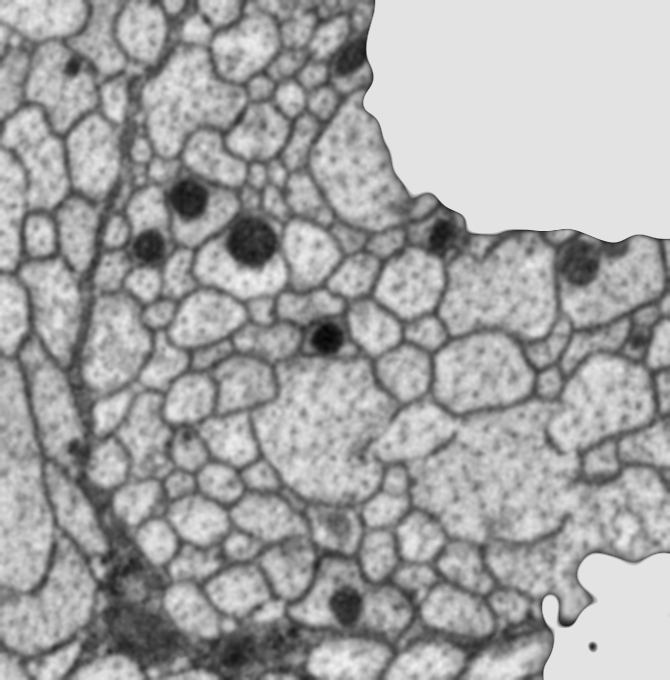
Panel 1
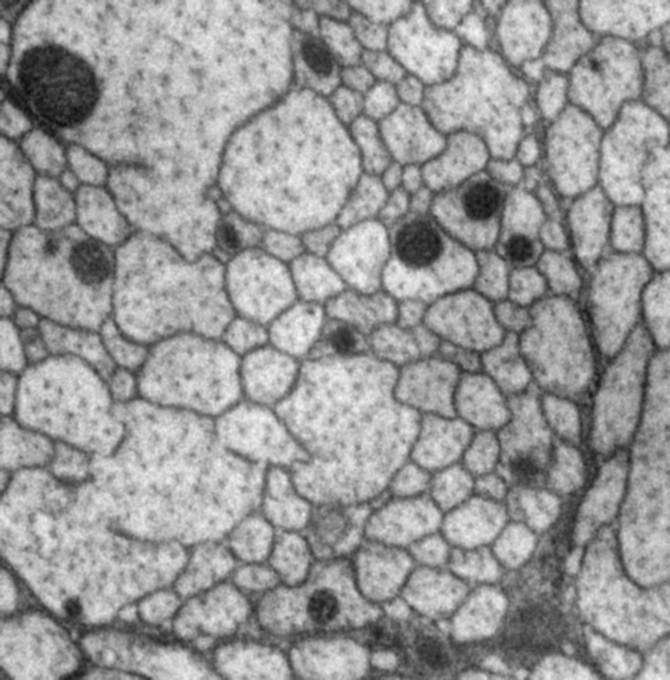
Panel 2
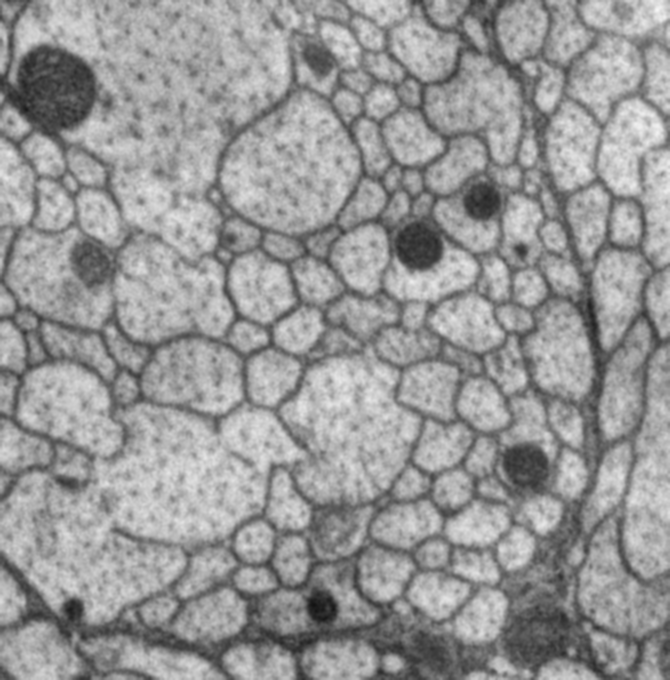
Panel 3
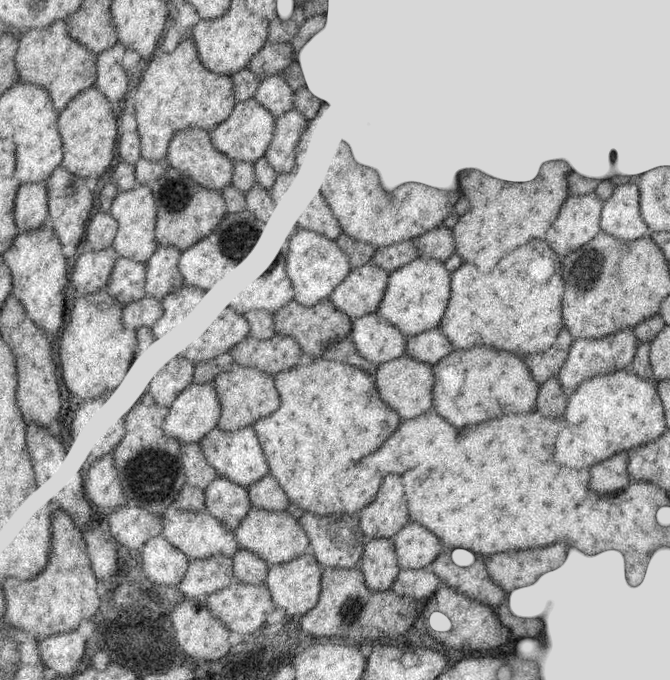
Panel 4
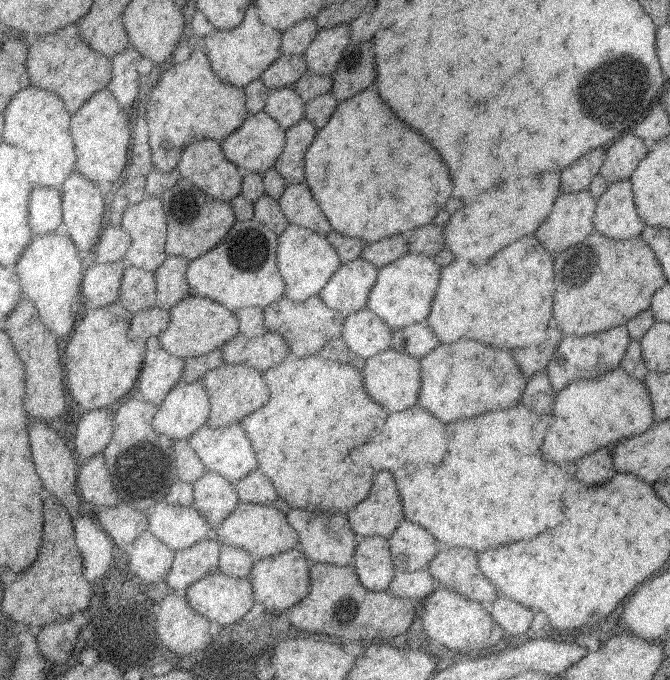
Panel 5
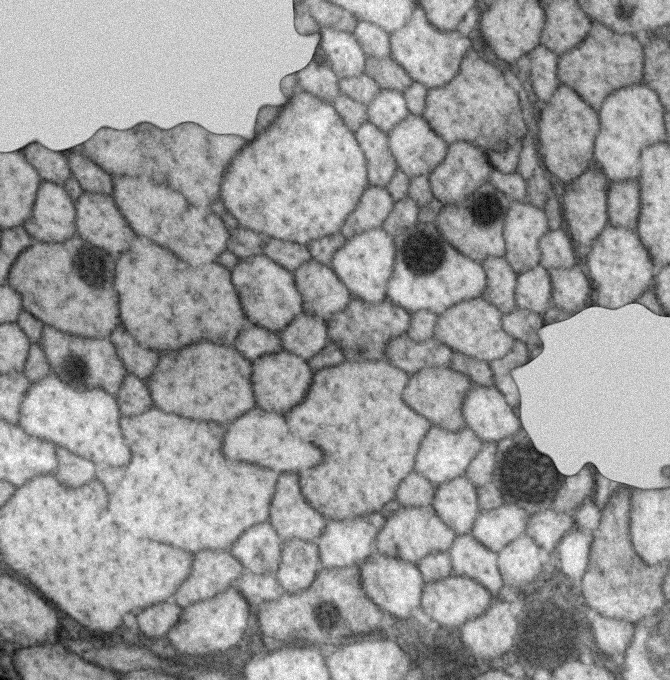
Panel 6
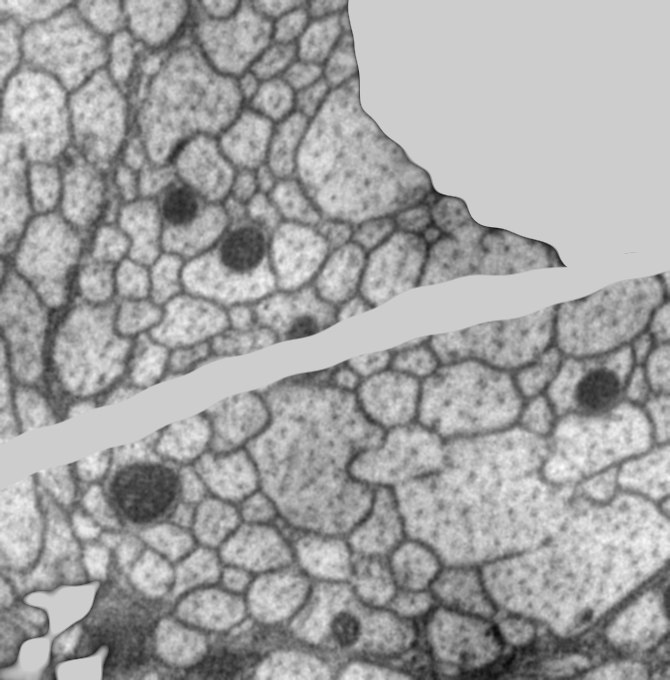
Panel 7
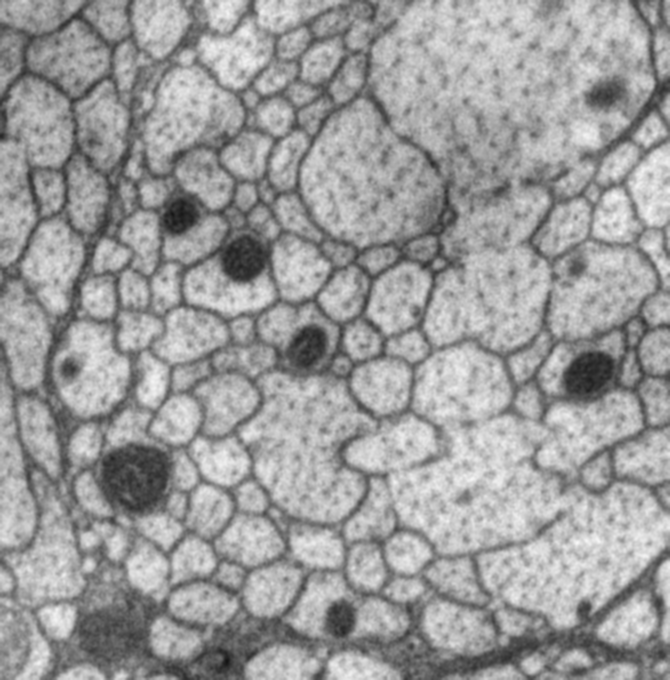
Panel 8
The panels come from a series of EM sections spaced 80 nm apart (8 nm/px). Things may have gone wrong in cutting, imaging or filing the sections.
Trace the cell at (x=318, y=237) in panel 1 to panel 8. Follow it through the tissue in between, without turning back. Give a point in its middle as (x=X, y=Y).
(x=299, y=271)

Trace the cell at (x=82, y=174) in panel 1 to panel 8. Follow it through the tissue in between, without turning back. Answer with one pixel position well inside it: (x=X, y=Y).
(x=103, y=122)

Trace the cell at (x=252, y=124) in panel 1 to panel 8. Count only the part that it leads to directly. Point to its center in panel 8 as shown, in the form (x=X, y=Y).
(x=245, y=157)

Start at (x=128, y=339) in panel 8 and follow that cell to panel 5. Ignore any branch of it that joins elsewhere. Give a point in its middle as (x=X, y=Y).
(x=148, y=323)

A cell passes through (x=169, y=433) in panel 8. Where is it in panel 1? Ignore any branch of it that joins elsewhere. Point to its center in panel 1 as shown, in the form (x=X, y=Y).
(x=190, y=400)

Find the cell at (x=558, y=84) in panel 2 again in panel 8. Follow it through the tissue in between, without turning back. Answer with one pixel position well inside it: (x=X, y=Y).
(x=125, y=72)

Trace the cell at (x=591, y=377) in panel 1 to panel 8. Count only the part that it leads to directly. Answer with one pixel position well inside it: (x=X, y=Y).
(x=582, y=428)

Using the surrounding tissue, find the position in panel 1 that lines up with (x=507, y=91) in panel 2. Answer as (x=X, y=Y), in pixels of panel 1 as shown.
(x=162, y=91)

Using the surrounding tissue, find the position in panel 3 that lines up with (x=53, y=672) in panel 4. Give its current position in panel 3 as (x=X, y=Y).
(x=621, y=668)

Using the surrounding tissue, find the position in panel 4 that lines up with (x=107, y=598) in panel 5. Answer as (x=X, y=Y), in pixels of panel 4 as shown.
(x=115, y=604)

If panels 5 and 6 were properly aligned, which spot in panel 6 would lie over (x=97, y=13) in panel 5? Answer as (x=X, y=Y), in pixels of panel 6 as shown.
(x=572, y=13)

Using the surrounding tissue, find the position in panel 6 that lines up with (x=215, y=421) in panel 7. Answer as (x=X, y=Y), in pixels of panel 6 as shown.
(x=460, y=401)

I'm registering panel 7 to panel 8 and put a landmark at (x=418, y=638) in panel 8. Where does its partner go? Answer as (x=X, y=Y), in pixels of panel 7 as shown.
(x=423, y=654)

